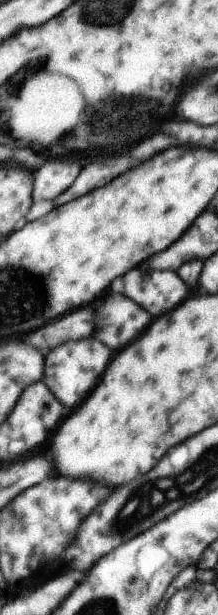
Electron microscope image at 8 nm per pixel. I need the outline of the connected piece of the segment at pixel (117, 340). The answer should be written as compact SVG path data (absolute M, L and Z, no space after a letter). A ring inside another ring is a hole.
M109 295L97 309L93 337L113 351L123 349L149 327L151 315L123 295ZM117 333L117 335L113 335ZM139 333L139 335L137 335Z

